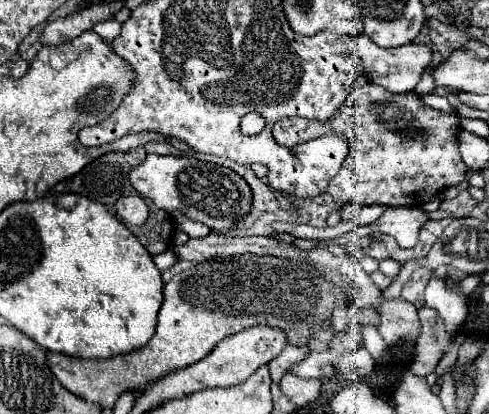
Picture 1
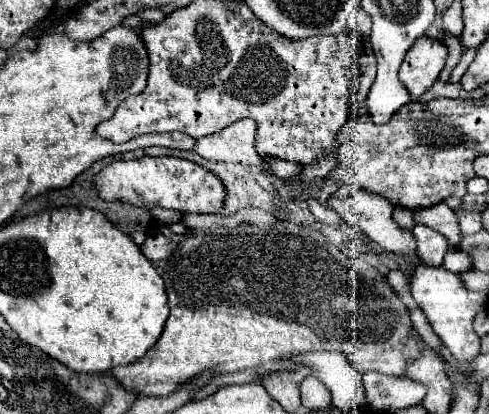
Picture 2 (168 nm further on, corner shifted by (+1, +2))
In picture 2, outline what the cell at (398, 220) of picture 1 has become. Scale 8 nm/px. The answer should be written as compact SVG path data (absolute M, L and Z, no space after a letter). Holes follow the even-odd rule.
M440 202L440 204L430 206L430 208L416 210L412 214L414 214L414 222L416 224L430 226L436 232L440 232L442 236L446 236L452 244L460 244L460 230L458 230L456 214L446 202Z

